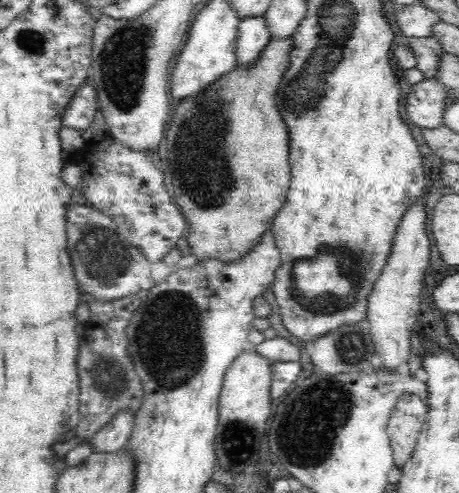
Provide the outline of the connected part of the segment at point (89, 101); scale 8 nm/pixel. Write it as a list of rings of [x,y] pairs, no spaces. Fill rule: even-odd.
[[[90,83],[80,88],[80,94],[68,108],[64,125],[81,131],[86,130],[94,122],[96,112],[99,112],[96,94]]]

